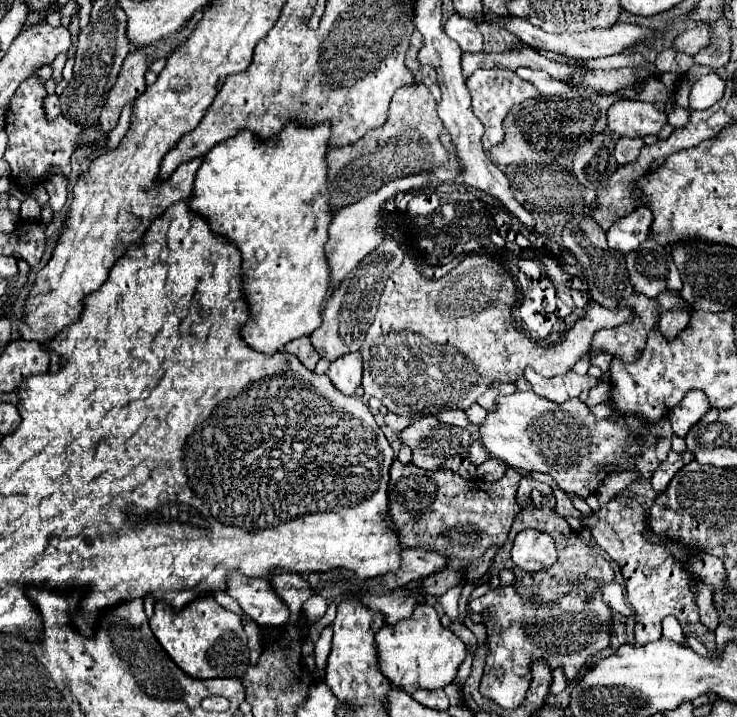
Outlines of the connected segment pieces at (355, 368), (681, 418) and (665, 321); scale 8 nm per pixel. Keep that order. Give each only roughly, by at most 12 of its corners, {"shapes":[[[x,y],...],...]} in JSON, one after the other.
{"shapes":[[[359,353],[331,363],[327,377],[343,395],[361,385]],[[689,391],[669,413],[673,435],[687,431],[709,411],[705,393]],[[689,305],[661,313],[659,327],[673,339],[689,325]]]}

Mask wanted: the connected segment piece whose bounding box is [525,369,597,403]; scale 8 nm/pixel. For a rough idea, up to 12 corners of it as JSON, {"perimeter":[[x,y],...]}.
{"perimeter":[[525,369],[531,389],[553,403],[579,397],[597,381],[591,375],[565,375],[545,379]]}

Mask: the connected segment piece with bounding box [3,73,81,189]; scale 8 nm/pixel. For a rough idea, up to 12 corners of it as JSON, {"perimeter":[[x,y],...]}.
{"perimeter":[[33,73],[7,111],[11,177],[29,189],[61,167],[69,175],[81,127],[41,109]]}

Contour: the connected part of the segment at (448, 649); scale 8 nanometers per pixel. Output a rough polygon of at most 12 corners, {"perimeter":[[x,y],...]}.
{"perimeter":[[429,605],[377,635],[381,673],[405,693],[443,689],[465,643]]}

